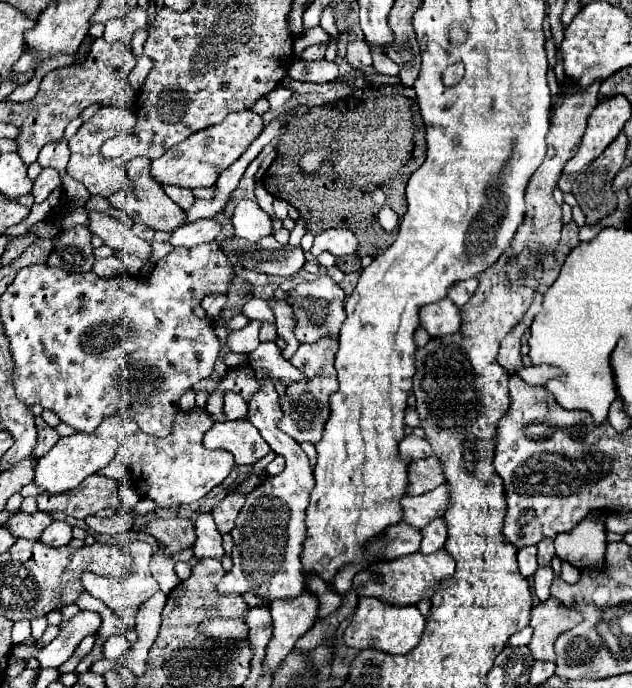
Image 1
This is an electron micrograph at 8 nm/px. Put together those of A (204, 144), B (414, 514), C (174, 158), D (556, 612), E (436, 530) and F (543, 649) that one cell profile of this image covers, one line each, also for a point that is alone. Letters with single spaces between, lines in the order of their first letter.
A C
B
D F
E

